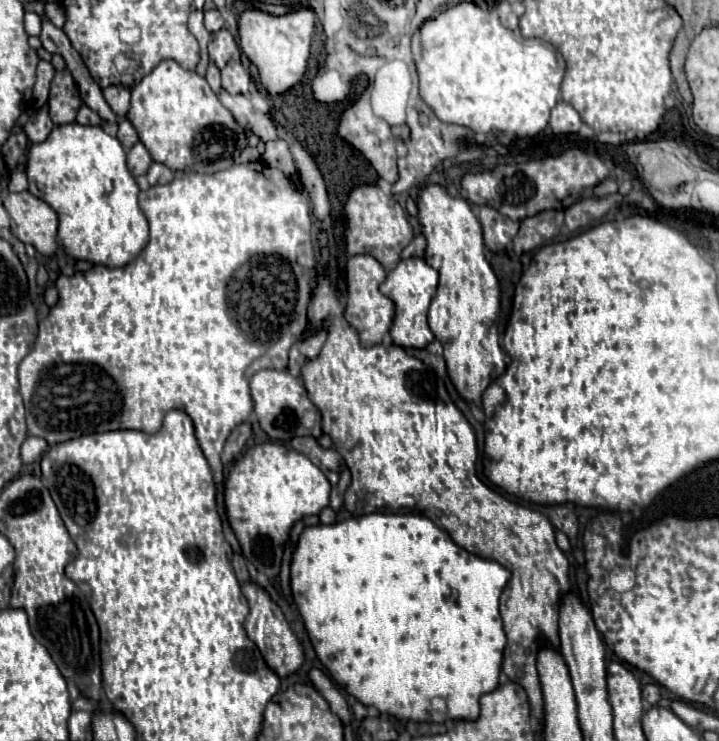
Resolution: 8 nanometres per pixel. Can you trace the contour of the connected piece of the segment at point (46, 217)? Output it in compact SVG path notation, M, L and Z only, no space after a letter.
M28 191L10 193L4 201L10 219L12 233L22 241L36 247L42 255L54 255L58 249L58 215L54 209L30 195Z

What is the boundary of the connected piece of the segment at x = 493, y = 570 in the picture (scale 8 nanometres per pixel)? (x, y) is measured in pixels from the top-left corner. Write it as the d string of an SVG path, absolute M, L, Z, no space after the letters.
M370 513L362 517L352 517L334 525L312 525L306 527L296 543L292 563L290 563L290 587L294 603L304 619L308 637L316 649L318 659L328 669L332 679L354 695L364 705L374 705L380 713L394 715L398 719L410 721L434 721L442 723L442 713L452 719L476 719L480 695L490 693L498 687L498 675L502 667L502 651L506 645L506 635L502 631L502 619L498 611L498 599L510 579L510 571L496 561L482 559L458 547L446 531L436 527L428 517L422 515L388 515L388 513Z

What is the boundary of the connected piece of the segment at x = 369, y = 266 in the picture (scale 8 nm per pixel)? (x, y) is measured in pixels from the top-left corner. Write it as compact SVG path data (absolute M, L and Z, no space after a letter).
M354 255L346 263L346 287L348 287L348 301L344 317L360 335L362 347L372 347L382 341L384 333L390 329L390 321L394 317L394 303L384 297L378 287L386 279L386 271L372 255Z

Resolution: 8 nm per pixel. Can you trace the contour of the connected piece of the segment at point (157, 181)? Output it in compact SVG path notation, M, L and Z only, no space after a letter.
M160 163L150 165L150 169L148 169L148 183L150 185L164 185L164 183L170 183L172 179L174 179L174 173L166 165L160 165Z

